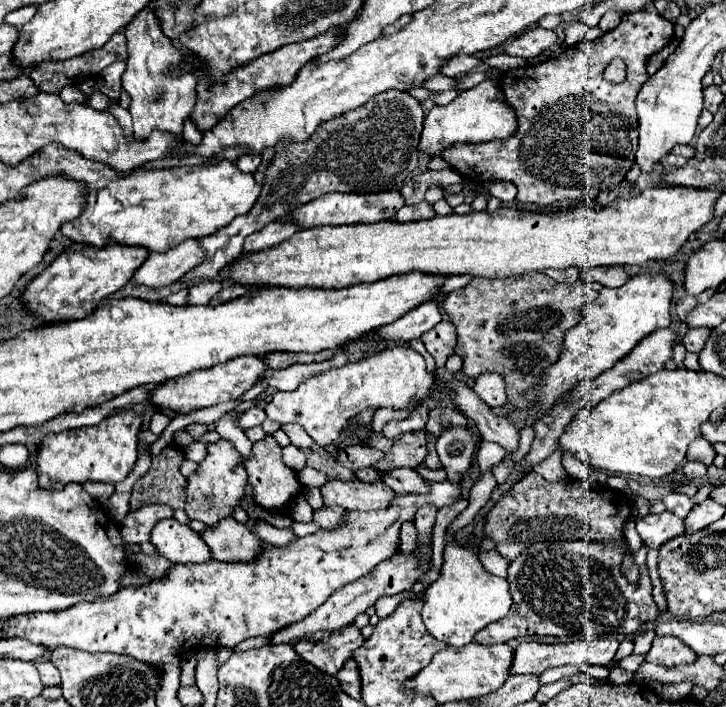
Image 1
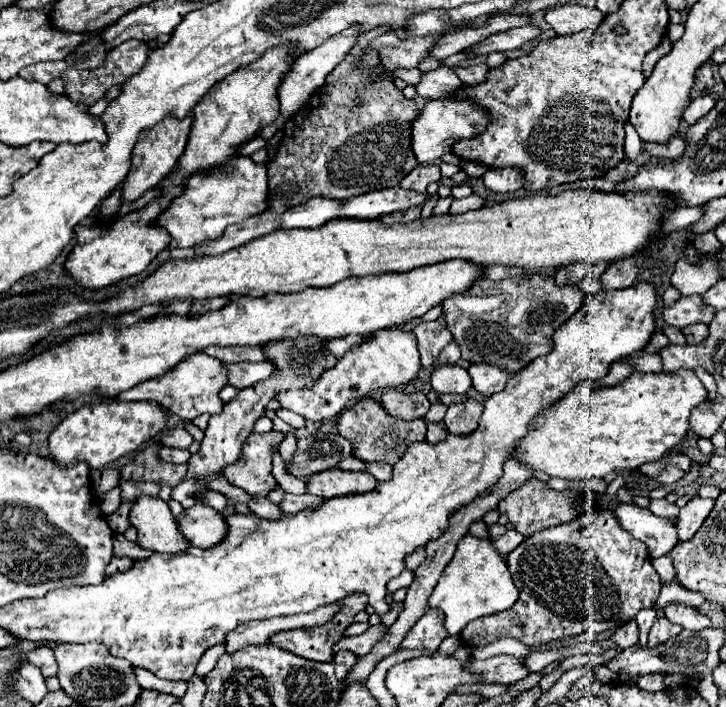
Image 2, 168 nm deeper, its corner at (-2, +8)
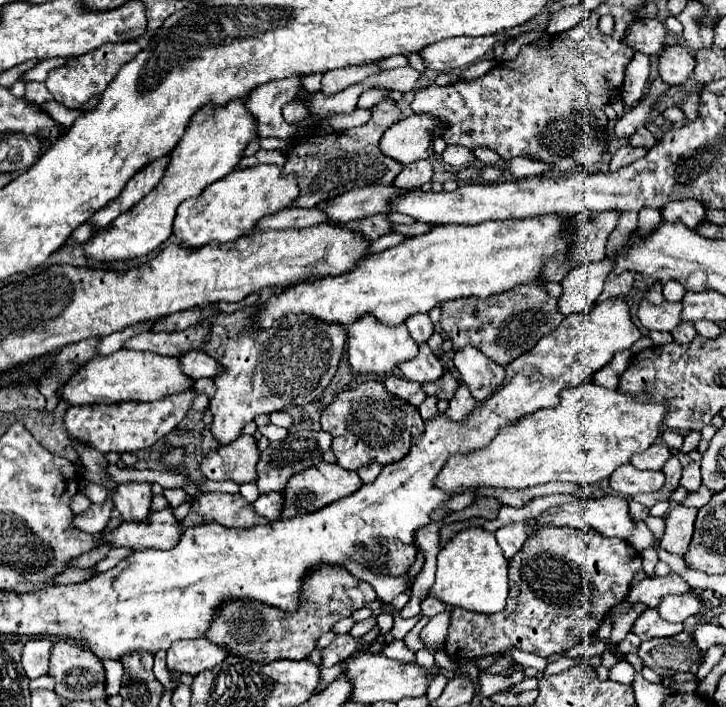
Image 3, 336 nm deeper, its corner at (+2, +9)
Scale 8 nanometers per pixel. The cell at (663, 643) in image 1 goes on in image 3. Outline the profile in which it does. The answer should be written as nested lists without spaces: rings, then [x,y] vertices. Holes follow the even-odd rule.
[[[646,609],[636,623],[632,625],[632,631],[642,639],[654,639],[654,637],[672,637],[676,633],[680,633],[684,627],[680,623],[668,623],[660,617],[658,609]]]

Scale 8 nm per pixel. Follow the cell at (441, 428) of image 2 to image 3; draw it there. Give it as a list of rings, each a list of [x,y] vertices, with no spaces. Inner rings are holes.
[[[426,397],[426,399],[424,399],[424,403],[418,407],[418,411],[420,411],[420,415],[422,415],[422,419],[424,419],[424,421],[428,421],[428,419],[432,419],[432,417],[436,417],[436,415],[438,415],[436,403],[438,403],[438,399],[436,399],[436,397]]]

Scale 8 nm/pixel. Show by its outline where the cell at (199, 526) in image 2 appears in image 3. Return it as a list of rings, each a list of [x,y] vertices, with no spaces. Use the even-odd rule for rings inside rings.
[[[168,507],[164,511],[154,511],[148,523],[122,523],[112,533],[102,533],[104,543],[112,543],[114,547],[132,547],[138,549],[170,549],[182,537],[182,521],[174,517],[174,509]]]

